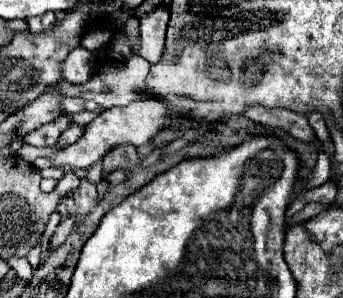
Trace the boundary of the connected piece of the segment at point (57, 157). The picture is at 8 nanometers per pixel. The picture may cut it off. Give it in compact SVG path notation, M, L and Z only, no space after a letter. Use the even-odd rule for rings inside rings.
M144 100L144 102L132 102L128 106L118 106L118 108L110 108L104 110L102 114L98 114L84 130L82 138L70 146L52 146L52 148L38 148L28 144L24 144L18 152L23 160L33 163L38 157L48 158L52 162L54 168L88 168L90 164L94 164L98 158L102 158L112 146L120 146L120 144L132 144L132 146L142 146L148 144L158 132L162 132L162 128L170 128L172 124L172 114L166 108L164 102L160 100Z

